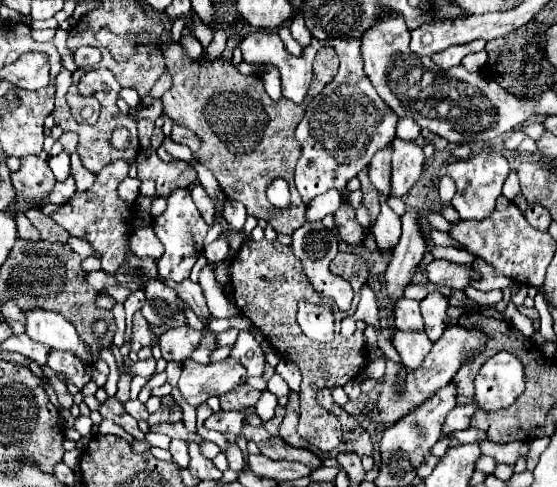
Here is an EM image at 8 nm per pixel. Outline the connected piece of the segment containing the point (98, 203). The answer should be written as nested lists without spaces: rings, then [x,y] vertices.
[[[113,161],[111,165],[105,165],[99,173],[95,183],[87,189],[87,191],[77,191],[73,195],[73,199],[69,199],[65,205],[61,205],[51,219],[61,225],[69,235],[85,239],[93,245],[93,249],[97,251],[97,247],[103,251],[103,269],[107,273],[115,273],[117,269],[121,273],[129,273],[133,275],[135,271],[139,271],[143,277],[147,279],[155,279],[157,277],[157,259],[153,257],[137,257],[133,253],[129,253],[129,237],[131,237],[131,223],[135,217],[135,207],[125,203],[119,195],[117,195],[117,185],[127,177],[129,173],[129,163],[127,161]]]

